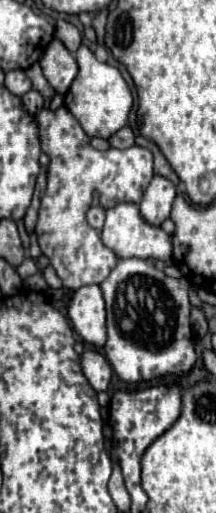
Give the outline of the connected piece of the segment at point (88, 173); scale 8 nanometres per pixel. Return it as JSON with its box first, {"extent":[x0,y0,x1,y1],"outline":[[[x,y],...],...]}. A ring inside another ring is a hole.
{"extent":[35,107,153,291],"outline":[[[59,107],[57,111],[43,109],[35,119],[39,123],[41,151],[51,159],[47,191],[41,199],[35,233],[41,253],[47,255],[63,281],[63,291],[77,291],[83,285],[101,283],[117,265],[117,255],[103,247],[97,231],[85,219],[93,195],[98,193],[103,209],[111,209],[123,201],[139,203],[153,179],[153,155],[149,149],[137,145],[123,151],[93,149],[79,121],[75,121],[65,107]]]}

